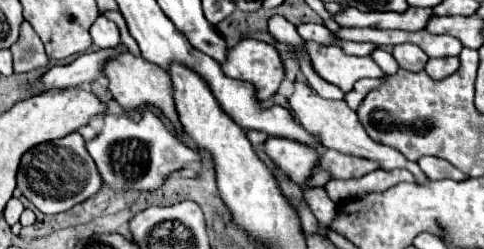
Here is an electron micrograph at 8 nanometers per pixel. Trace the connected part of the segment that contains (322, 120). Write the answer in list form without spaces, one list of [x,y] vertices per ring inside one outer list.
[[[294,83],[294,93],[288,97],[288,103],[290,103],[290,109],[294,113],[294,117],[300,121],[300,125],[312,133],[314,137],[318,137],[318,141],[326,147],[326,149],[336,149],[340,153],[348,153],[348,155],[356,155],[356,157],[366,157],[370,161],[376,161],[380,163],[382,169],[408,169],[418,183],[424,183],[428,181],[422,173],[422,169],[418,167],[418,163],[412,163],[408,161],[400,151],[388,147],[388,145],[382,145],[382,143],[376,143],[368,137],[368,133],[364,131],[364,127],[360,125],[358,121],[358,115],[346,105],[346,101],[328,101],[328,99],[322,99],[316,91],[312,91],[306,83]]]

